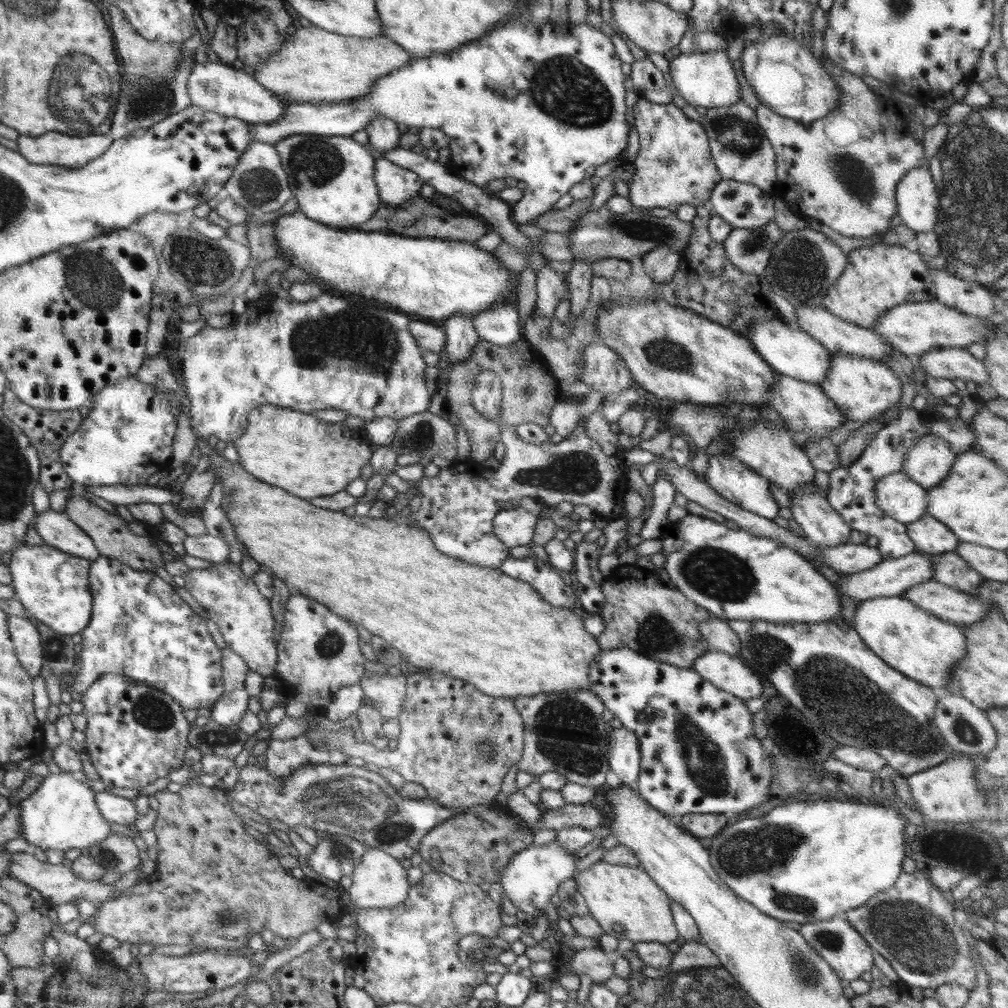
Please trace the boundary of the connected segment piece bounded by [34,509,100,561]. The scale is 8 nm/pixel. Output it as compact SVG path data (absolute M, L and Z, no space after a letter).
M49 509L35 520L34 528L46 544L91 561L100 556L93 538L65 512Z

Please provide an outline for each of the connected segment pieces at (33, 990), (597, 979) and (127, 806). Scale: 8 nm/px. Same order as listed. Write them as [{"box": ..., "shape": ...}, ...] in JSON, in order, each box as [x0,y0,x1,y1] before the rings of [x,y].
[{"box":[8,964,57,1007],"shape":[[[43,964],[36,968],[18,967],[9,972],[8,980],[14,986],[17,1000],[30,1007],[42,1001],[44,985],[56,971],[57,966],[52,964]]]},{"box":[569,948,614,983],"shape":[[[601,948],[576,951],[569,961],[574,974],[586,974],[594,983],[604,983],[614,974],[614,957],[604,953]]]},{"box":[94,790,136,825],"shape":[[[105,790],[94,795],[94,802],[102,818],[112,824],[130,825],[136,820],[134,801],[128,798],[114,795],[114,793]]]}]

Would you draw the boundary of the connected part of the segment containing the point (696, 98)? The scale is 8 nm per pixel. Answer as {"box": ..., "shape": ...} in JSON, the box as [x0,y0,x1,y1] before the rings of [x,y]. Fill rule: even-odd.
{"box":[669,50,741,109],"shape":[[[711,50],[692,54],[680,53],[669,62],[672,84],[687,104],[707,109],[732,106],[741,100],[740,85],[734,74],[734,66],[728,59],[726,50]]]}

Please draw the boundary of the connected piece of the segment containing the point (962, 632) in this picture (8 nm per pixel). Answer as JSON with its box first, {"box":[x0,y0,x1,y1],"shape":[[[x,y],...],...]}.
{"box":[854,595,966,688],"shape":[[[902,595],[861,601],[854,615],[854,631],[883,662],[922,686],[948,688],[951,670],[966,658],[966,630],[922,610]]]}

